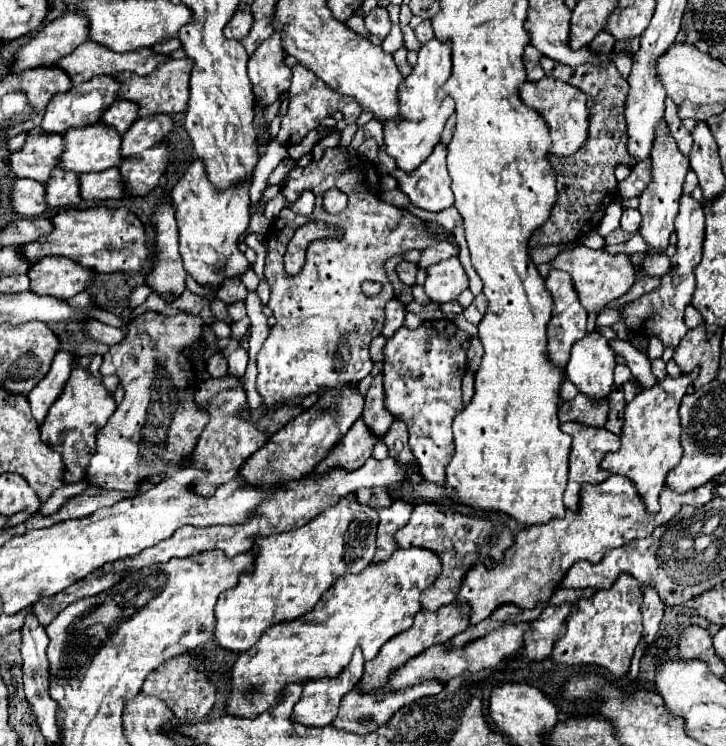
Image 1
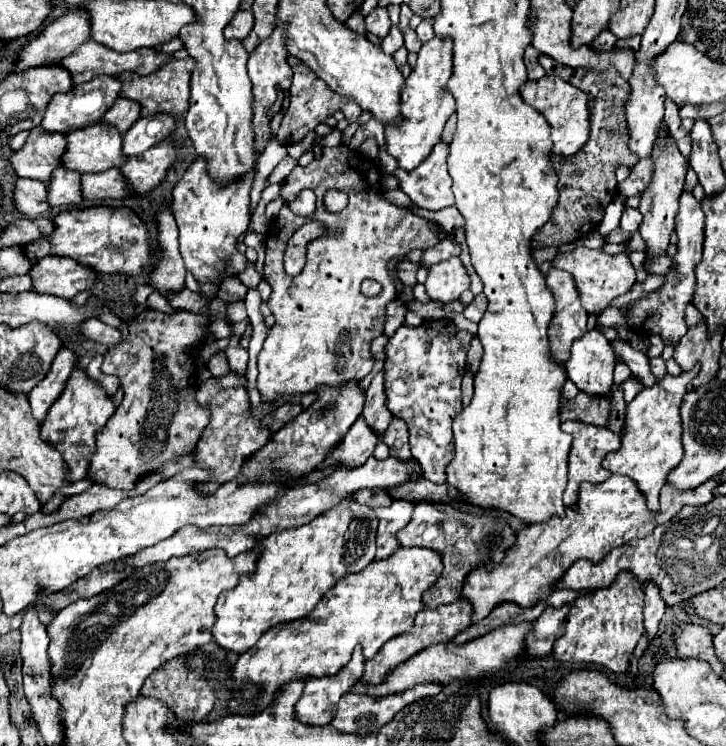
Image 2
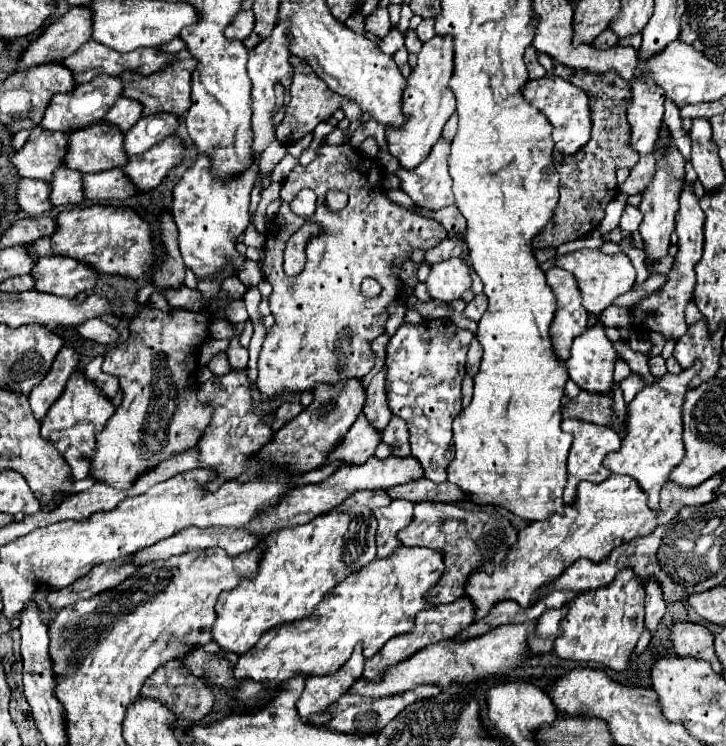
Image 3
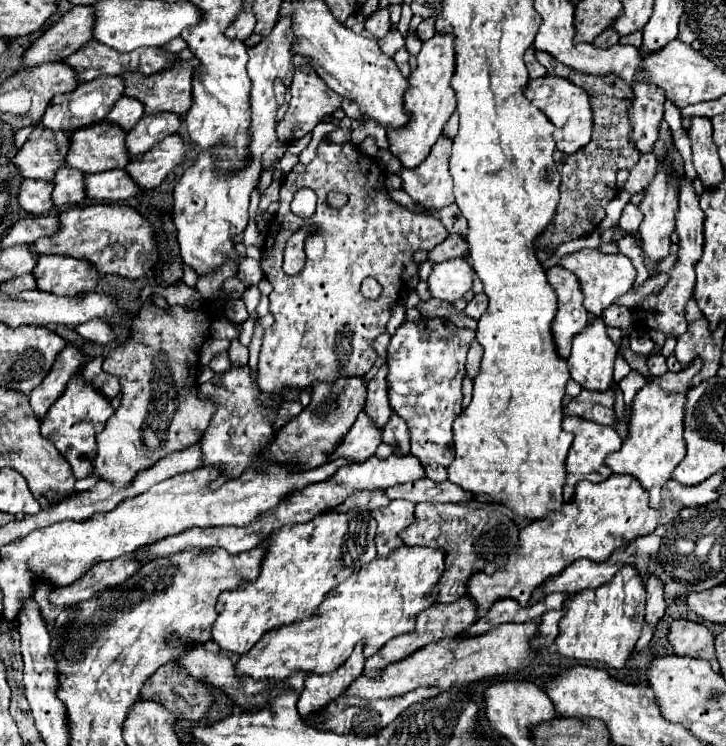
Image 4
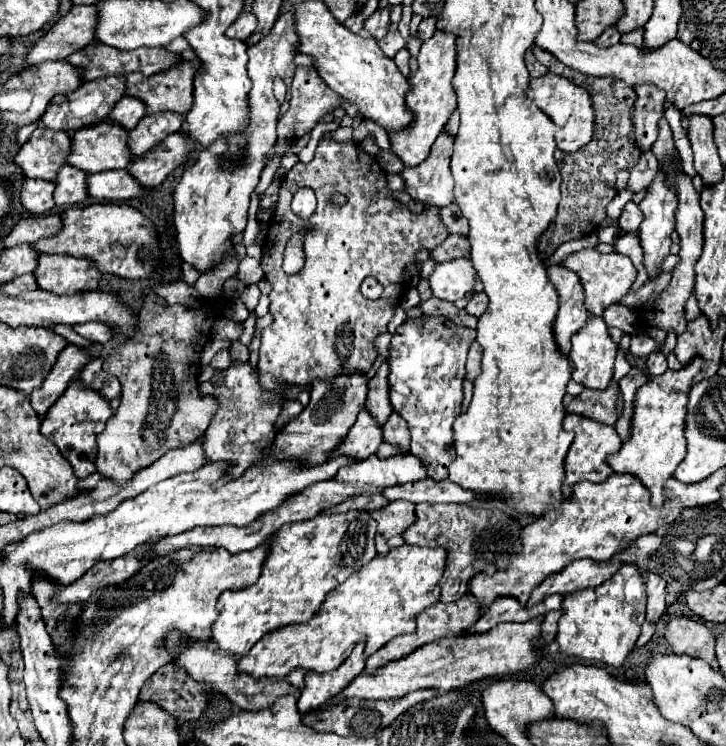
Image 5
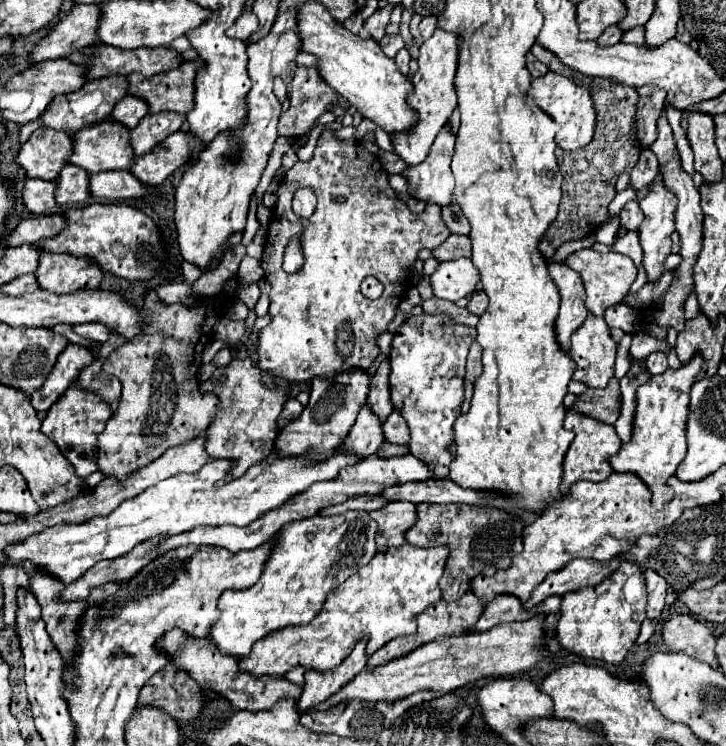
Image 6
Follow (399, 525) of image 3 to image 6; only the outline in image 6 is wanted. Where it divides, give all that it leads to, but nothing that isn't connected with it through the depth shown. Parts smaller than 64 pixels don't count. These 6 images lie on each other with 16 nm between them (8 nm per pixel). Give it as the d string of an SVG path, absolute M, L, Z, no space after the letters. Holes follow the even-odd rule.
M388 502L384 508L370 512L370 516L378 522L376 532L376 548L378 552L386 552L392 546L406 544L404 532L408 526L416 524L416 506L412 502Z

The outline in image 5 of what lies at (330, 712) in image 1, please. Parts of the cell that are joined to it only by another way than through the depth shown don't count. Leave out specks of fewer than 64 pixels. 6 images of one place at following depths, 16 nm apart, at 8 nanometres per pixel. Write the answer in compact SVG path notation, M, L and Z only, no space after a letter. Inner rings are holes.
M356 644L350 658L334 672L306 674L306 686L298 698L298 712L302 716L308 716L310 712L320 710L322 704L338 696L364 670L364 662L364 644Z

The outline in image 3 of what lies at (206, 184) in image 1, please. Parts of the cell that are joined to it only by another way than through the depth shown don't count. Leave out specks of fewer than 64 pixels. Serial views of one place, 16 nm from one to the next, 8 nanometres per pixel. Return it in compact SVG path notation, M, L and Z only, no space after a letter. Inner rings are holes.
M198 156L196 162L184 172L180 182L174 186L174 202L172 214L176 226L180 230L180 254L188 270L194 272L198 280L208 280L218 276L226 264L234 268L234 272L242 270L244 256L236 250L236 238L248 228L250 224L250 190L256 182L258 162L242 176L234 176L226 182L212 178L210 174L210 158Z

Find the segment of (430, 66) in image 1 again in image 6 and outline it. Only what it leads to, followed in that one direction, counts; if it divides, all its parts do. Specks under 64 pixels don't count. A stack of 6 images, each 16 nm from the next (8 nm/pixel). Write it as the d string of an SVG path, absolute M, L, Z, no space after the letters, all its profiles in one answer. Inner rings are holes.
M436 28L436 32L420 46L418 72L410 78L414 90L408 94L408 106L418 114L418 122L410 130L390 134L394 154L398 154L408 166L416 166L428 156L436 134L442 130L442 126L448 122L450 114L456 108L456 90L452 88L452 80L456 74L456 52L456 36L440 28Z

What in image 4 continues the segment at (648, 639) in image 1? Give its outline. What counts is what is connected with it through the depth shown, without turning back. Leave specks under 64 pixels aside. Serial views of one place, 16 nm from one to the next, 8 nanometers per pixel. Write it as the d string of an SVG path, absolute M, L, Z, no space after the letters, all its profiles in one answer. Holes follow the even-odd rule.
M646 580L646 624L656 628L658 620L664 616L666 600L664 590L660 588L660 580Z

